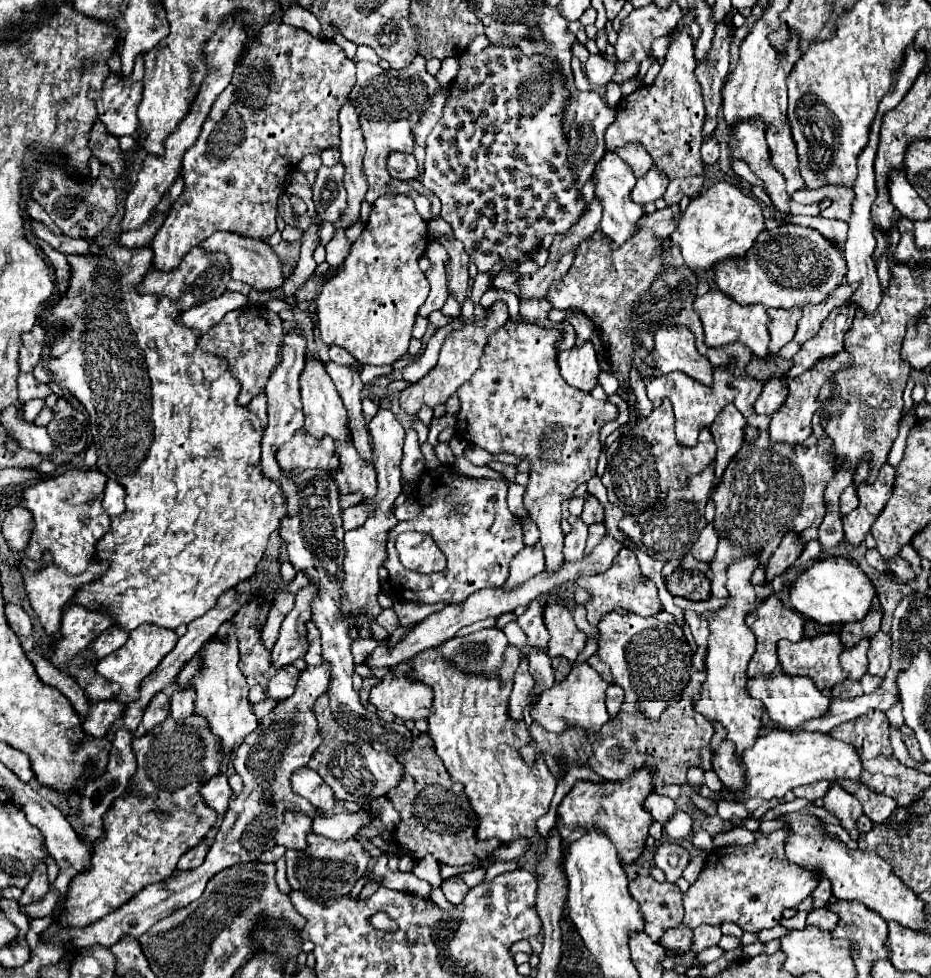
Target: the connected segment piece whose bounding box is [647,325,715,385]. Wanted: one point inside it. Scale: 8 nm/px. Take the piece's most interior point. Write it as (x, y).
(675, 350)

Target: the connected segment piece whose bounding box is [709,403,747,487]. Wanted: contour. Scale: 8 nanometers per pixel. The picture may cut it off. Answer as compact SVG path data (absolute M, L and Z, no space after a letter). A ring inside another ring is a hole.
M731 403L727 405L713 425L709 427L713 433L713 441L717 445L717 457L715 457L715 481L713 487L719 485L723 471L727 469L727 463L735 457L743 443L743 427L745 427L745 417L737 411L737 407Z

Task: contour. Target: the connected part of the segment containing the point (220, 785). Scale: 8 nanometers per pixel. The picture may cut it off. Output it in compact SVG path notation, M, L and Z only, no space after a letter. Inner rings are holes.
M219 773L219 775L211 777L207 783L203 783L203 789L199 789L199 793L205 799L205 803L221 815L225 813L229 799L235 797L227 783L227 777L223 773Z

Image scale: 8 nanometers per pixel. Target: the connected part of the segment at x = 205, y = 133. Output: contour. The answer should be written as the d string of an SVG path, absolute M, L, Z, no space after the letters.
M267 23L261 29L259 39L245 53L243 63L235 67L227 89L213 103L197 143L183 157L181 177L185 187L151 245L155 253L153 269L163 273L173 271L181 263L183 255L215 231L231 231L243 237L267 241L275 233L277 197L281 197L287 185L289 171L285 169L293 169L303 155L319 155L329 147L339 147L337 113L353 85L355 63L337 43L317 39L287 23Z

